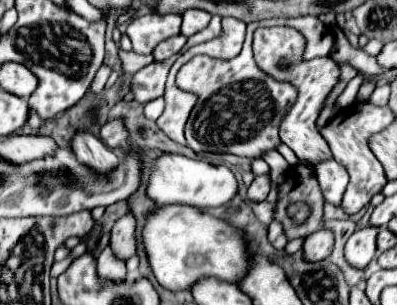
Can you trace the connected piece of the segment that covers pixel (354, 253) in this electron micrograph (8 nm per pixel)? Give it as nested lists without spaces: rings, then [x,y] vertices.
[[[365,226],[353,232],[345,244],[345,258],[355,268],[365,268],[377,252],[377,230],[375,226]]]

